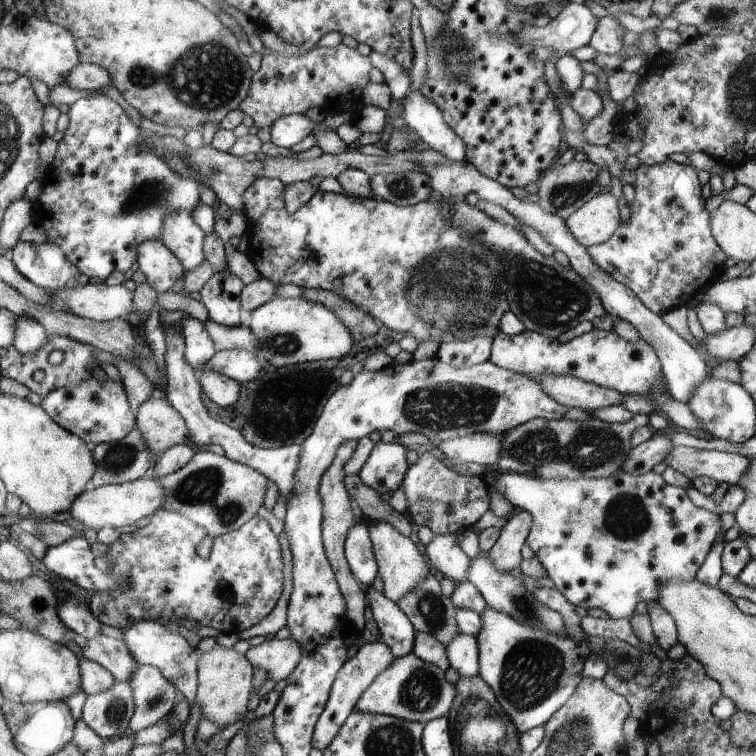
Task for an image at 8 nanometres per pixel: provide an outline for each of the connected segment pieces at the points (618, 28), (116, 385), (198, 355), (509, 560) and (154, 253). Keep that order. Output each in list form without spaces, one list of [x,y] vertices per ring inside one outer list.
[[[612,15],[598,19],[598,28],[594,31],[589,45],[602,54],[618,54],[624,45],[624,27]]]
[[[94,376],[73,387],[54,389],[42,398],[42,406],[62,427],[78,435],[91,447],[100,443],[118,442],[128,436],[130,430],[137,426],[134,414],[126,402],[122,382],[108,379],[102,384]]]
[[[191,316],[180,322],[183,332],[186,350],[185,359],[194,369],[204,364],[210,357],[214,356],[217,347],[207,329],[207,326],[200,320]]]
[[[517,510],[508,516],[508,520],[505,525],[500,528],[498,540],[494,543],[494,546],[489,550],[489,557],[495,564],[497,569],[509,573],[510,570],[518,567],[523,558],[520,554],[522,546],[525,544],[528,533],[531,529],[533,518],[528,511]]]
[[[160,239],[141,242],[137,246],[137,262],[147,283],[158,293],[168,292],[184,276],[184,265]]]

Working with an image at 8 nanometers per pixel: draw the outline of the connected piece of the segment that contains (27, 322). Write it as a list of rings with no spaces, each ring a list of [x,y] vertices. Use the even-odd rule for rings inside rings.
[[[22,315],[15,322],[13,345],[22,353],[37,353],[46,342],[45,326],[34,317]]]

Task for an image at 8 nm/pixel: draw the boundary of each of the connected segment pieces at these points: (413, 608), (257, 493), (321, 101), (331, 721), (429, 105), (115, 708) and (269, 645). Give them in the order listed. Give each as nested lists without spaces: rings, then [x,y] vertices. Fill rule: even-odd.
[[[428,576],[396,602],[412,622],[416,632],[434,633],[439,641],[449,645],[459,632],[455,619],[455,604],[440,590],[440,581]]]
[[[210,451],[196,452],[180,470],[158,480],[165,488],[164,509],[176,511],[203,526],[213,537],[238,530],[264,504],[269,478],[259,470]]]
[[[343,42],[334,47],[317,47],[302,56],[283,56],[271,50],[270,54],[262,57],[260,69],[254,72],[253,85],[250,86],[249,94],[241,102],[239,109],[254,120],[255,127],[270,128],[278,117],[284,117],[294,113],[304,113],[310,107],[320,108],[325,115],[340,109],[342,102],[354,100],[356,104],[362,96],[362,90],[368,84],[370,74],[370,59],[360,56],[356,49],[346,46]]]
[[[363,642],[356,654],[342,665],[340,672],[334,679],[328,704],[326,704],[320,720],[317,721],[317,726],[313,730],[313,748],[318,748],[322,751],[327,748],[338,732],[340,732],[341,726],[345,724],[350,714],[356,709],[362,693],[369,688],[368,684],[372,685],[374,678],[382,673],[384,669],[387,669],[393,663],[394,659],[393,651],[390,650],[390,647],[386,643]]]
[[[418,91],[405,96],[401,103],[403,119],[415,130],[424,144],[453,161],[465,160],[465,141],[445,121],[437,103],[428,100]]]
[[[115,680],[112,689],[97,695],[87,695],[81,719],[104,740],[128,734],[135,711],[130,683]]]
[[[274,637],[266,638],[259,645],[250,647],[245,655],[254,666],[266,670],[268,678],[279,682],[287,679],[297,668],[303,657],[303,650],[290,637],[283,640]]]

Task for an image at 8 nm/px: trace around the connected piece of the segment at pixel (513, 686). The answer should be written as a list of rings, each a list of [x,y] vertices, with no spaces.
[[[522,576],[522,586],[536,601],[562,615],[563,626],[569,635],[559,635],[546,629],[529,627],[520,619],[487,604],[480,618],[482,628],[475,636],[479,652],[480,675],[492,689],[498,704],[515,724],[518,734],[543,726],[580,686],[585,658],[591,653],[588,637],[580,626],[576,606],[556,588],[550,577]]]

